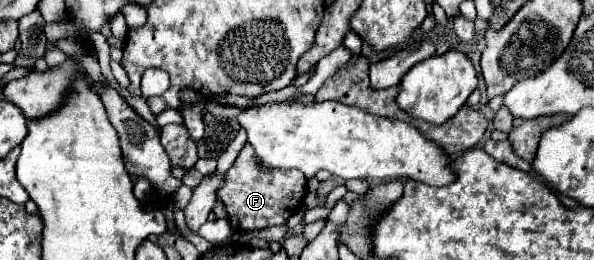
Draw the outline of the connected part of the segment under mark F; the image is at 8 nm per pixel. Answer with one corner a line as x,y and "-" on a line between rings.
245,144
233,166
227,170
225,186
217,194
227,210
227,218
233,230
263,230
285,224
287,218
299,212
305,188
307,178
301,174
301,170
265,170
253,154
253,146

